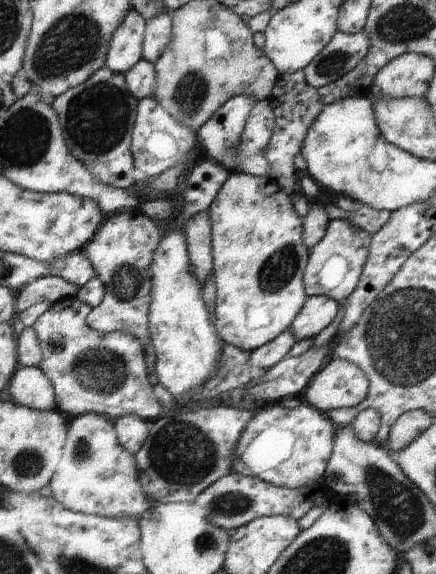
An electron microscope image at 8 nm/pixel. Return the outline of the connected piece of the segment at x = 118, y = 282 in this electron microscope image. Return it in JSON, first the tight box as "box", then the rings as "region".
{"box":[82,210,160,348],"region":[[[132,210],[107,216],[94,234],[94,239],[82,249],[88,256],[96,276],[102,279],[106,293],[98,307],[93,307],[86,316],[86,325],[99,332],[124,331],[134,335],[143,348],[150,343],[148,312],[150,289],[152,289],[152,257],[160,243],[157,222],[144,213]]]}

